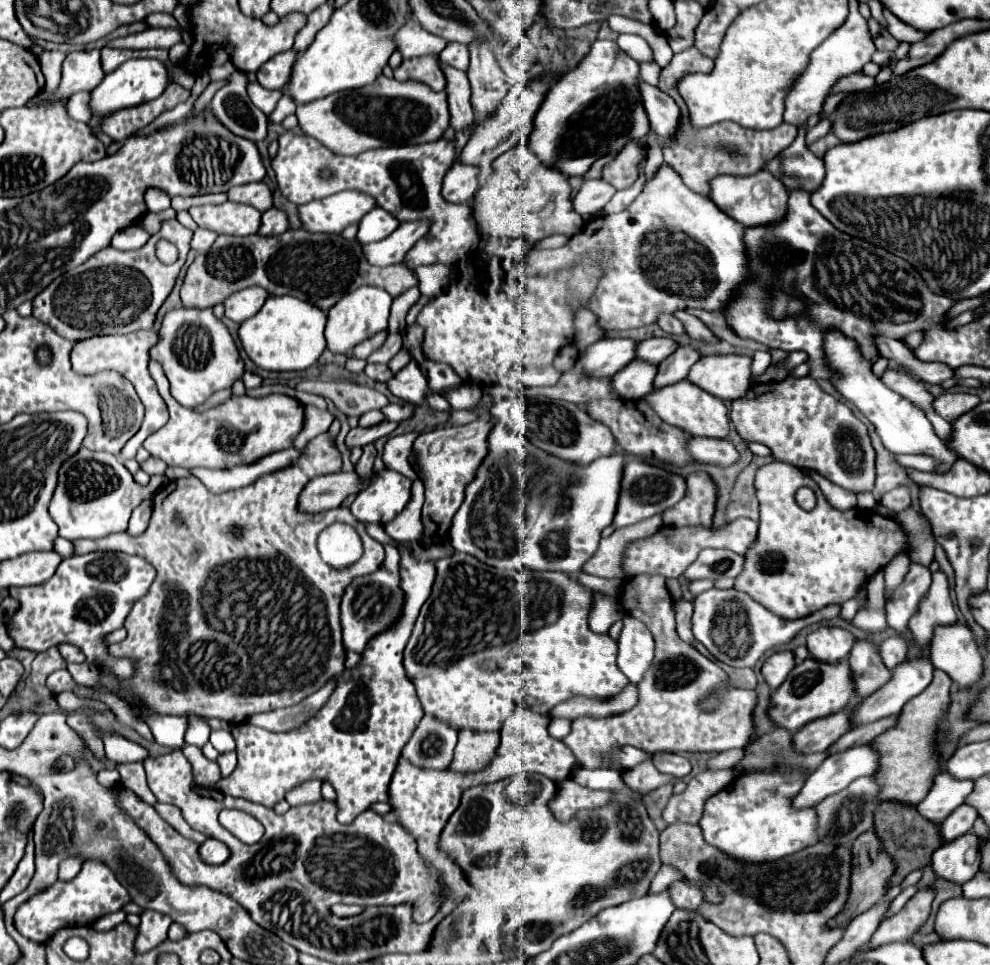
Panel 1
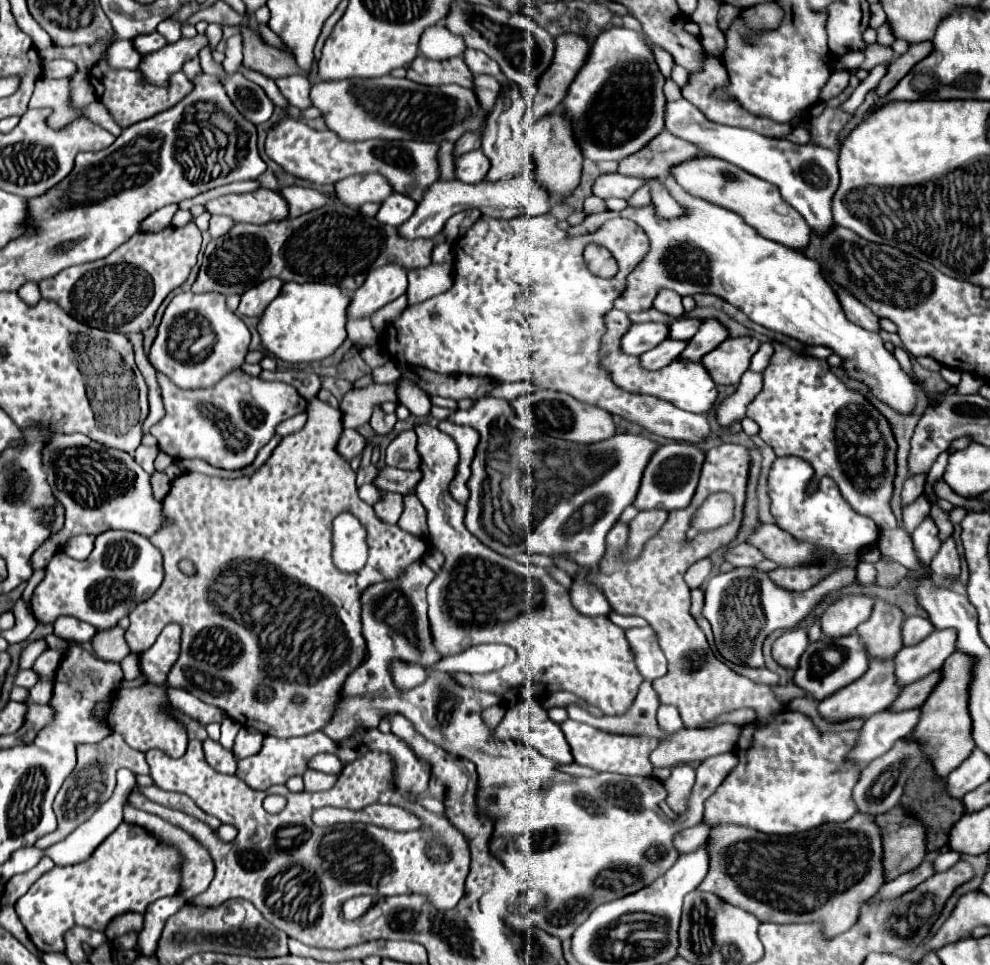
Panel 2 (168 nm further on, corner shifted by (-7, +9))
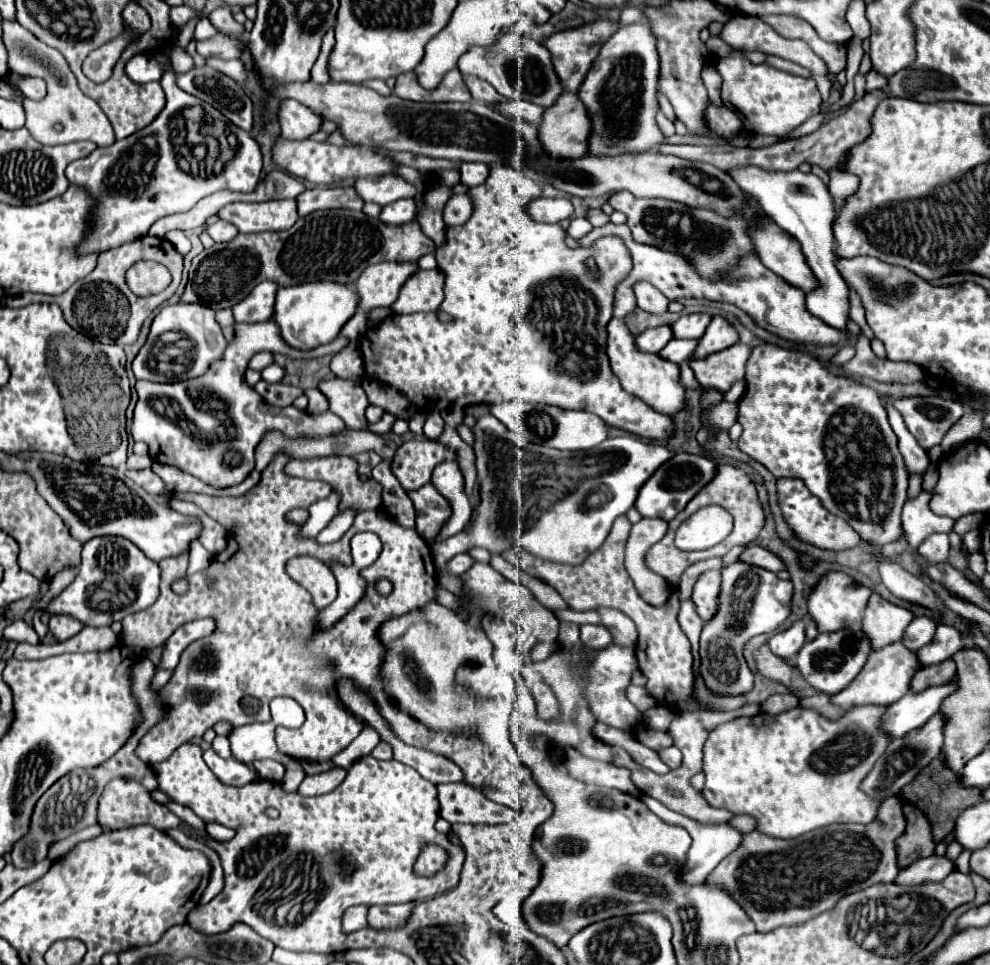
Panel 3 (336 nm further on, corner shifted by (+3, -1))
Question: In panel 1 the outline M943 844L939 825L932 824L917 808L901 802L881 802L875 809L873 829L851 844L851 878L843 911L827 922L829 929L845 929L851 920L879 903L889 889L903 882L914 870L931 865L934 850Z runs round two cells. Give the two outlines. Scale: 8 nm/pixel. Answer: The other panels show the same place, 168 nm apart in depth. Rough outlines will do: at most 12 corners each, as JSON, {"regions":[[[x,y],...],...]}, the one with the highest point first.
{"regions":[[[881,802],[873,829],[896,865],[887,887],[931,865],[939,825]],[[874,829],[851,844],[843,911],[827,922],[845,929],[879,903],[896,865]]]}

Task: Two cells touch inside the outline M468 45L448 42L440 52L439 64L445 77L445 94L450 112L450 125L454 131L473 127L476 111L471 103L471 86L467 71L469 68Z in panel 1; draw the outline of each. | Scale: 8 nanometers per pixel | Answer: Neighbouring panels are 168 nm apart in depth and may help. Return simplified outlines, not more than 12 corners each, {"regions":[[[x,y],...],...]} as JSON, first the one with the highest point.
{"regions":[[[446,43],[439,61],[468,71],[468,45]],[[439,61],[454,131],[473,127],[467,71]]]}

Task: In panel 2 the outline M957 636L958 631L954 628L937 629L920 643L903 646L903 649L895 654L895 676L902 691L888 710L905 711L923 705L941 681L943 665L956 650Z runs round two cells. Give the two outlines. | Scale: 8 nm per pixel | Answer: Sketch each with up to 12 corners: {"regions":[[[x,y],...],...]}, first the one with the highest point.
{"regions":[[[954,628],[903,646],[893,662],[900,688],[942,670]],[[942,670],[910,683],[888,710],[923,705],[940,683]]]}

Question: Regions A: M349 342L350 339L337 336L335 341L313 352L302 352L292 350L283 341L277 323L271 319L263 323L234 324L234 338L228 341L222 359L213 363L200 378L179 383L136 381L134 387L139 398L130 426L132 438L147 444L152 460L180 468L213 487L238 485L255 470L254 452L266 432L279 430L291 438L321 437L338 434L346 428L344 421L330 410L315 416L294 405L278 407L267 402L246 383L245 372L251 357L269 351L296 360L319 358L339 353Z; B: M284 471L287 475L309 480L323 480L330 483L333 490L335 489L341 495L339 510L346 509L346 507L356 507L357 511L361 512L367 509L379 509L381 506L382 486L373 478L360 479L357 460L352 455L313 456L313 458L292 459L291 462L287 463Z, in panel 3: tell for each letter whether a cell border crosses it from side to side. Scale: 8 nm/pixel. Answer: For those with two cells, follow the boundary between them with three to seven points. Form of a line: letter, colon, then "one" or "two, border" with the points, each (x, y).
A: one
B: one

